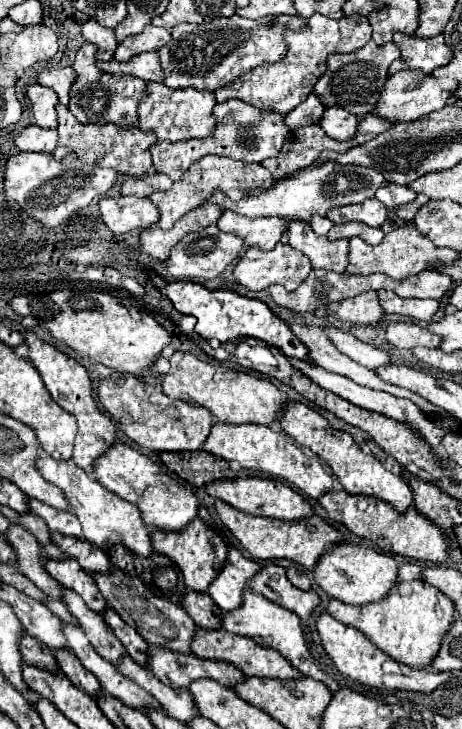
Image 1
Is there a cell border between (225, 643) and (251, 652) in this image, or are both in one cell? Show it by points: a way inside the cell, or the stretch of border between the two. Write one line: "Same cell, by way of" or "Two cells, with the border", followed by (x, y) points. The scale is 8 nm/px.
Same cell, by way of (224, 652)

